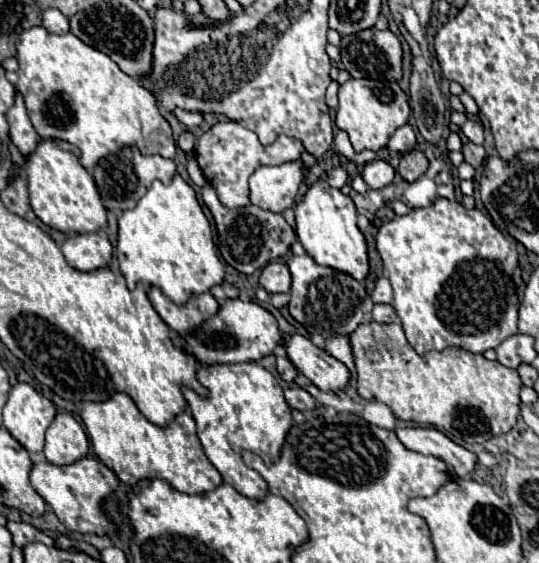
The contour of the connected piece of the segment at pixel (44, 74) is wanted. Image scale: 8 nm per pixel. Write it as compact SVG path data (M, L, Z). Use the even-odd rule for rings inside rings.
M31 27L19 35L17 41L19 81L17 91L21 93L29 119L43 141L61 139L81 149L81 163L85 169L93 169L103 157L117 153L121 147L137 147L143 155L161 155L173 159L177 145L171 133L169 121L161 115L157 99L137 79L129 77L107 57L105 53L85 45L73 33L53 35L45 27Z

